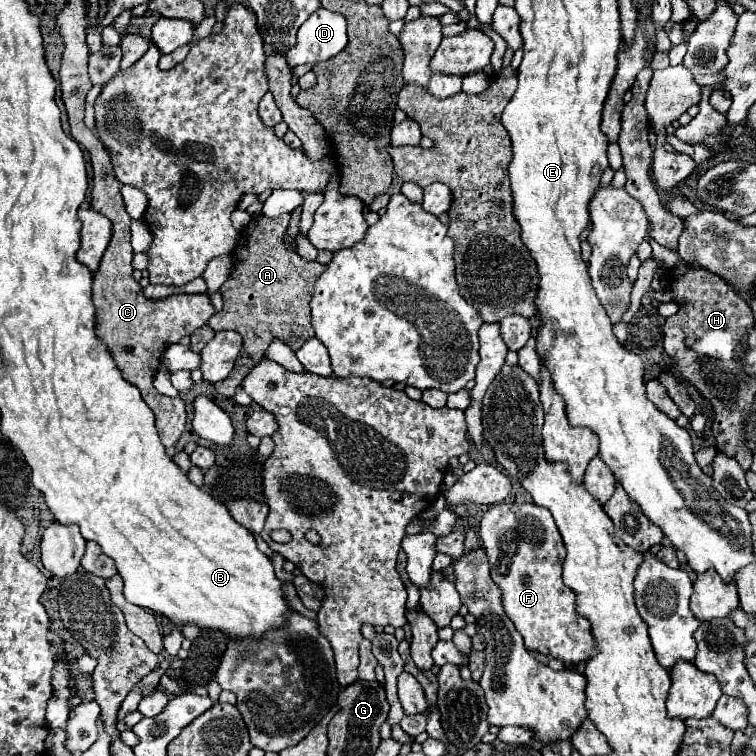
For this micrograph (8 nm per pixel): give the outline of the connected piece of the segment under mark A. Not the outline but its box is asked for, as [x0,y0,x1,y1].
[210,216,326,398]

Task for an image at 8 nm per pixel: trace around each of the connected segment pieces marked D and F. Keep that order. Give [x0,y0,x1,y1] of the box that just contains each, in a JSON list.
[[288,8,348,66],[480,502,596,666]]

